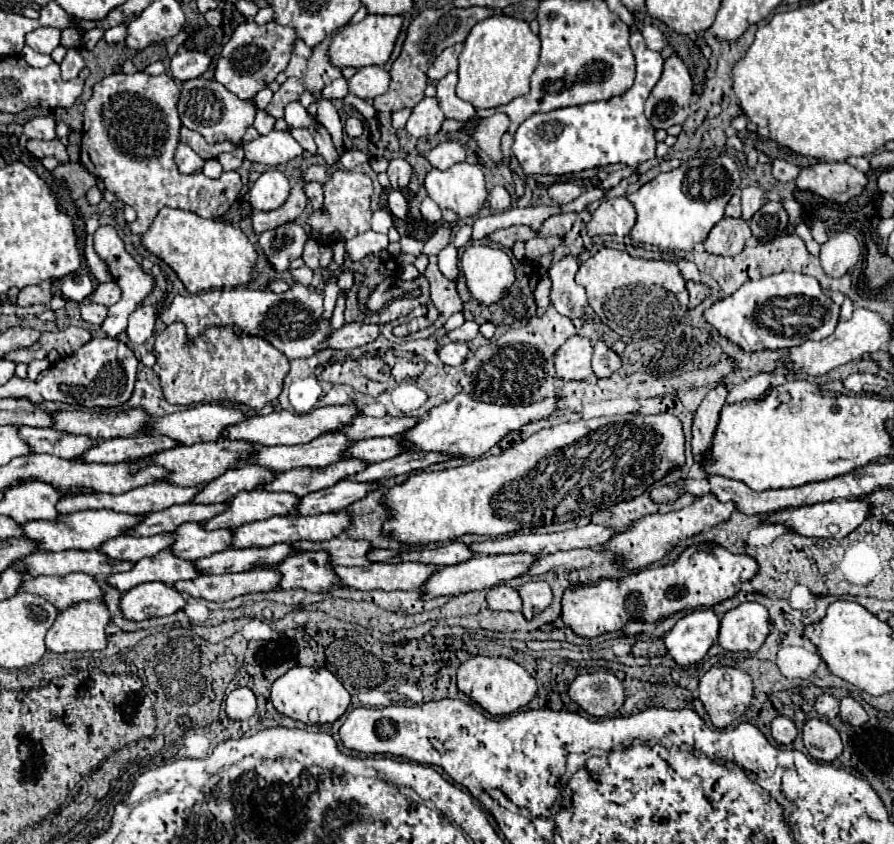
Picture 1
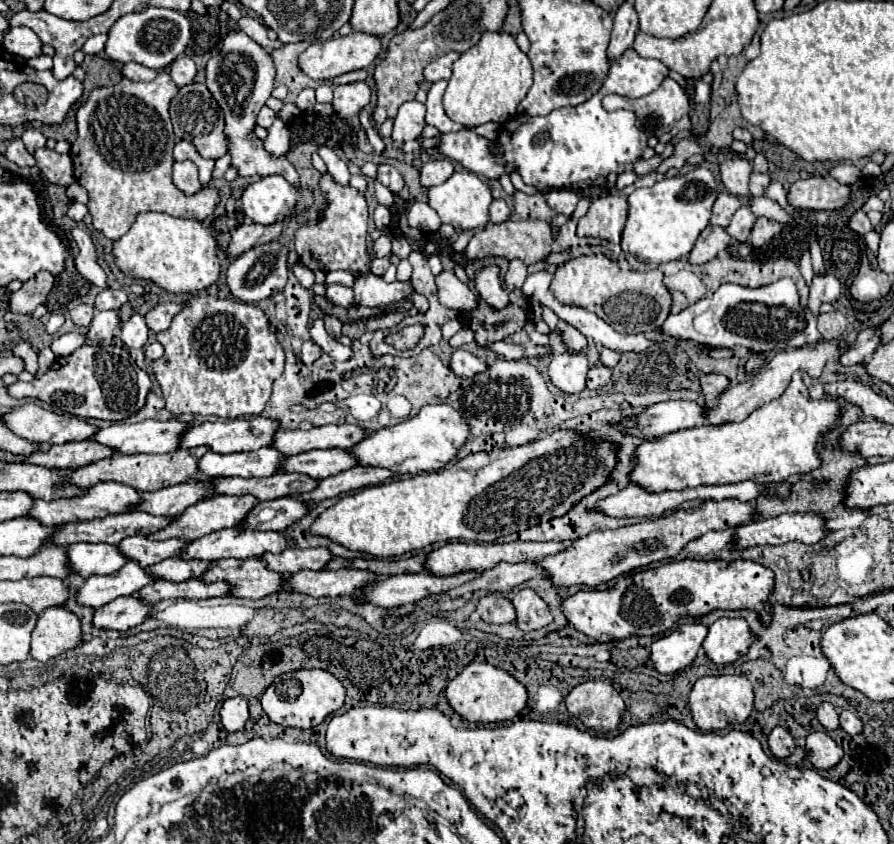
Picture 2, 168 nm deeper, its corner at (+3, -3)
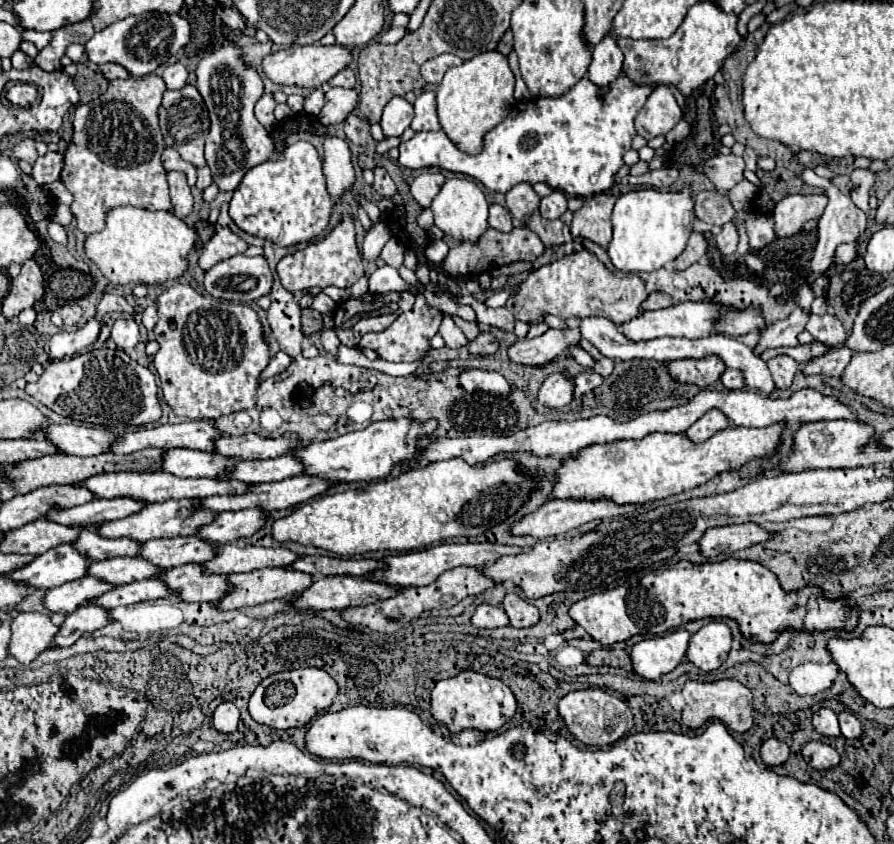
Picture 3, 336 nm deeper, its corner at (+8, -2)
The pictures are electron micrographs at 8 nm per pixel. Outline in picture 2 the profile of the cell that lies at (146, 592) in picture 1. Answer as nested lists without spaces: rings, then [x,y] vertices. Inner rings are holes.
[[[137,595],[117,597],[115,601],[95,609],[93,625],[99,629],[127,631],[143,623],[149,617],[149,613],[151,613],[151,605],[143,605],[143,601]]]

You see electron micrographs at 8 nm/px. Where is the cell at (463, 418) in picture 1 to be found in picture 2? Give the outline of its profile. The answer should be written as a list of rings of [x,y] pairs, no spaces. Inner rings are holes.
[[[425,405],[415,417],[367,435],[361,443],[353,445],[349,453],[361,467],[383,467],[393,473],[415,475],[419,471],[439,471],[455,461],[455,455],[465,445],[467,437],[469,425],[465,417],[459,415],[451,405]]]

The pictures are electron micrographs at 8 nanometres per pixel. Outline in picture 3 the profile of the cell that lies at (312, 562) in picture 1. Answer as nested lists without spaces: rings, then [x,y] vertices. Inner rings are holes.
[[[184,564],[172,570],[164,570],[158,578],[168,582],[176,594],[186,602],[218,602],[230,590],[226,574],[204,574],[204,564]]]

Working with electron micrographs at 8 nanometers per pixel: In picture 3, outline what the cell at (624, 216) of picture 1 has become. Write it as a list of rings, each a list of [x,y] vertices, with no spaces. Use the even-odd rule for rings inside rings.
[[[594,194],[584,200],[584,206],[574,212],[570,224],[572,236],[582,236],[596,242],[602,248],[608,248],[612,240],[612,222],[610,214],[616,204],[614,194]]]

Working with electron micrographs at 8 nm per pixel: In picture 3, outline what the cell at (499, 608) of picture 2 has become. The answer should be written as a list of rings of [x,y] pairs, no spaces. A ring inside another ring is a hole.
[[[480,604],[472,616],[472,624],[476,628],[500,628],[500,626],[508,626],[508,616],[502,606]]]

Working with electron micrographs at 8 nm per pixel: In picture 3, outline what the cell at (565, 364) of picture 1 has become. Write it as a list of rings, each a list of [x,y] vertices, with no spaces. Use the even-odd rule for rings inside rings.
[[[554,372],[544,380],[538,392],[538,400],[548,408],[562,408],[570,404],[572,394],[574,394],[572,378],[566,372]]]

